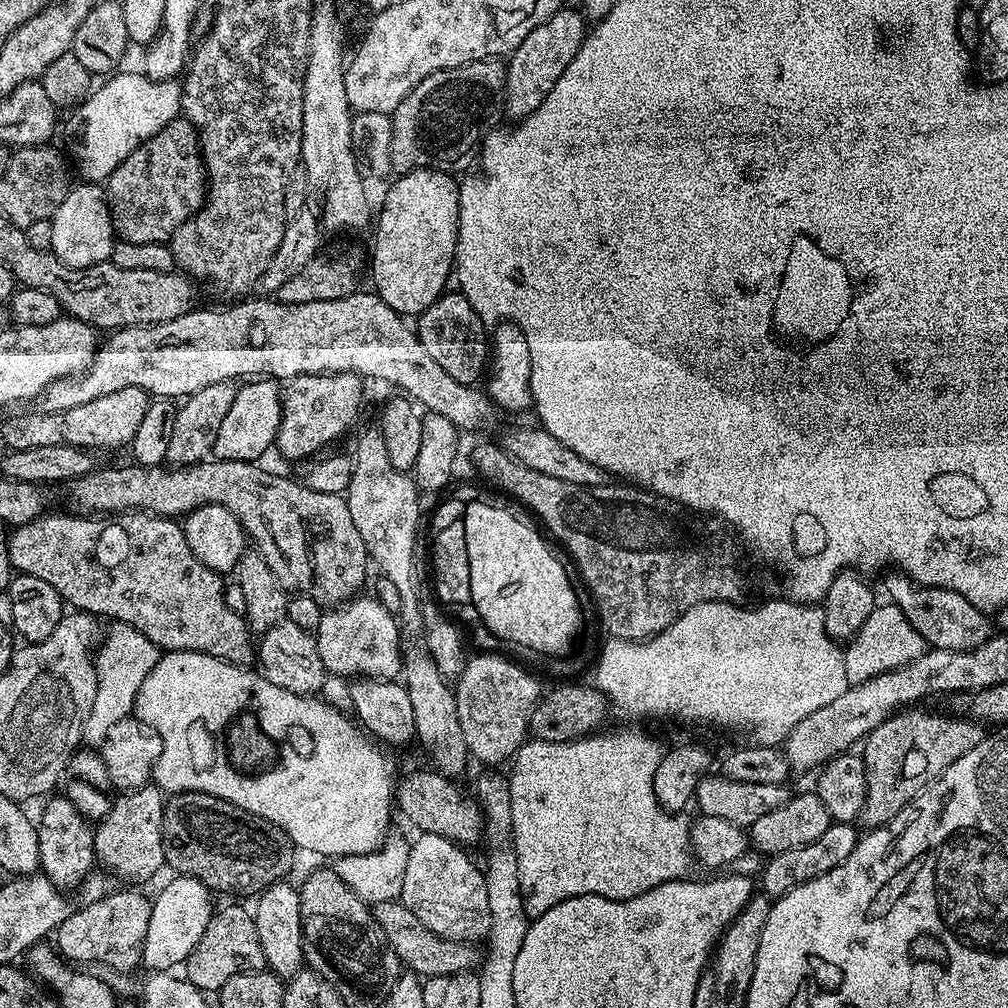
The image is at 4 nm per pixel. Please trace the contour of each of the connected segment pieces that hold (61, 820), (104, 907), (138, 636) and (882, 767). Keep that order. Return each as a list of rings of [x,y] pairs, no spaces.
[[[62,794],[45,799],[43,804],[44,809],[41,810],[40,820],[38,816],[36,824],[40,855],[39,871],[51,884],[62,890],[77,889],[97,863],[93,825],[78,814],[76,807]]]
[[[109,891],[107,896],[98,898],[98,902],[90,902],[83,906],[77,907],[64,921],[54,933],[54,944],[58,949],[60,956],[67,961],[76,962],[79,965],[88,966],[93,960],[96,964],[101,964],[101,969],[111,970],[113,972],[131,973],[132,968],[140,968],[142,957],[144,954],[144,935],[146,934],[146,926],[150,922],[150,910],[152,909],[152,900],[144,897],[140,892],[116,892]]]
[[[119,622],[111,625],[106,635],[101,639],[95,653],[96,689],[94,690],[94,706],[90,706],[90,714],[84,723],[83,743],[89,749],[99,749],[104,743],[106,734],[118,722],[129,719],[133,715],[136,704],[136,694],[146,674],[160,661],[162,649],[146,634],[142,634],[134,626]]]
[[[908,706],[882,721],[863,741],[866,798],[858,820],[861,825],[865,824],[863,826],[865,829],[883,828],[888,825],[919,792],[925,791],[932,781],[939,780],[951,764],[962,758],[962,754],[970,754],[970,750],[974,750],[974,746],[978,746],[978,742],[984,740],[985,729],[977,721],[961,718],[956,714],[951,715],[943,716],[940,712],[927,712],[924,706]]]

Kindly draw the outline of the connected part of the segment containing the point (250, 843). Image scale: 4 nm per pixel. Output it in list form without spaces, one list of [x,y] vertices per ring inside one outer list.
[[[178,792],[165,799],[164,813],[162,814],[162,842],[164,843],[164,863],[169,869],[172,867],[176,871],[173,873],[184,878],[197,880],[200,885],[216,894],[219,894],[219,892],[253,892],[253,894],[259,894],[264,889],[269,888],[271,884],[283,881],[287,877],[284,875],[292,868],[293,842],[283,830],[274,826],[274,822],[270,822],[258,814],[250,814],[222,798],[214,798],[210,794],[202,794],[201,792]]]

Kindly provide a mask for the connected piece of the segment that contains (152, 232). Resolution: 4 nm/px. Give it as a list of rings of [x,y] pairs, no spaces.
[[[177,118],[158,130],[150,139],[139,144],[123,162],[115,168],[106,181],[108,208],[112,211],[115,235],[126,242],[171,241],[172,236],[199,208],[206,199],[206,173],[200,150],[200,138],[195,124],[187,118]]]

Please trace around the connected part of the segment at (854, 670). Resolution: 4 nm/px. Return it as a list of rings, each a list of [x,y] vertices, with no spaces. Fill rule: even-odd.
[[[891,602],[881,603],[843,649],[846,678],[849,685],[861,684],[878,674],[886,674],[890,670],[914,662],[925,650],[922,634],[918,634],[918,630],[910,626],[900,607]]]

